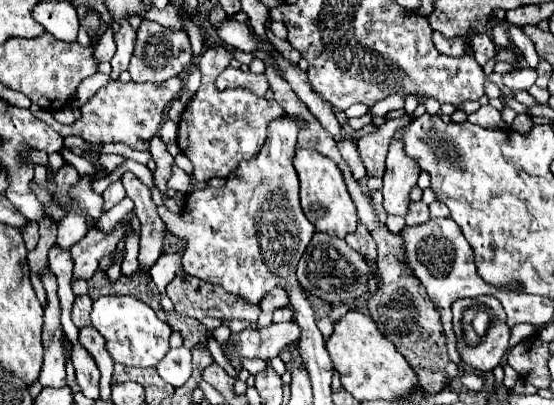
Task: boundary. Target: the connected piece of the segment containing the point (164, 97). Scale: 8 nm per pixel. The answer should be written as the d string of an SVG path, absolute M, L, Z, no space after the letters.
M170 78L162 84L136 84L136 82L120 82L120 80L110 80L106 86L102 86L82 108L80 120L76 120L72 125L63 125L57 122L50 111L33 104L30 111L39 120L50 125L63 138L68 136L82 136L90 146L100 146L108 142L120 142L126 144L134 150L150 150L150 140L152 136L158 134L162 126L162 116L164 108L170 106L184 90L182 78Z

